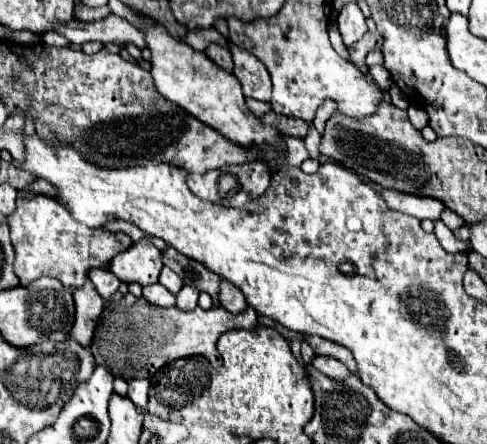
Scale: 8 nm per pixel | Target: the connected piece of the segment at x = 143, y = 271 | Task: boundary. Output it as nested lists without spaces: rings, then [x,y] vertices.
[[[142,238],[112,258],[110,272],[122,282],[138,282],[146,286],[158,282],[162,266],[162,252],[150,242],[150,238]]]

